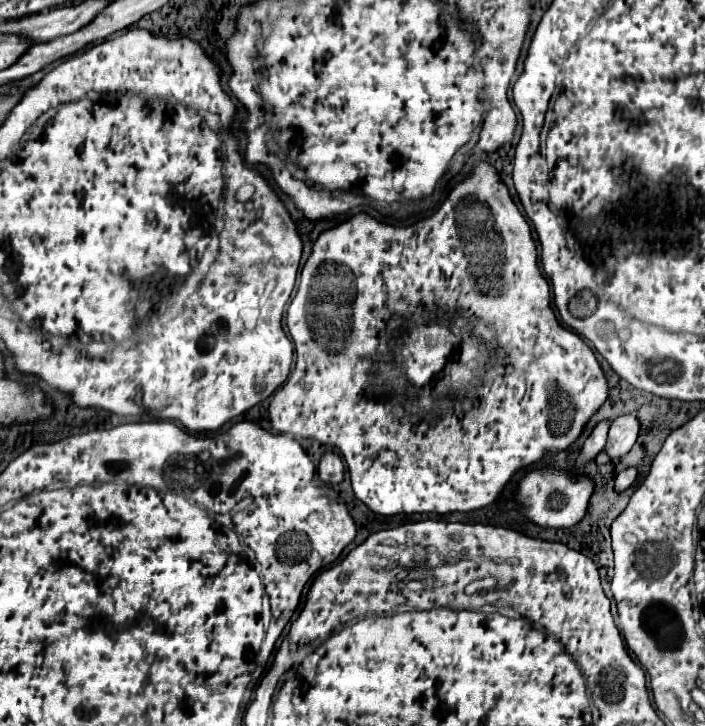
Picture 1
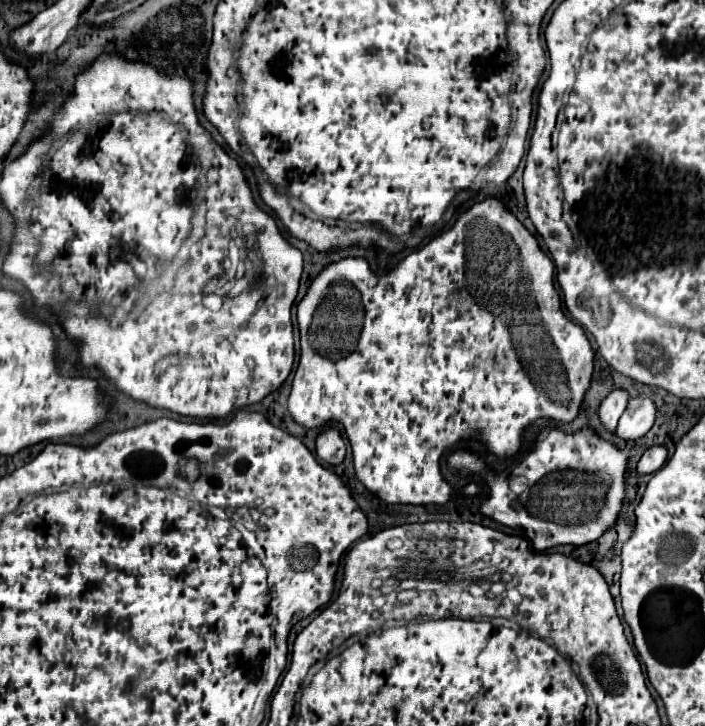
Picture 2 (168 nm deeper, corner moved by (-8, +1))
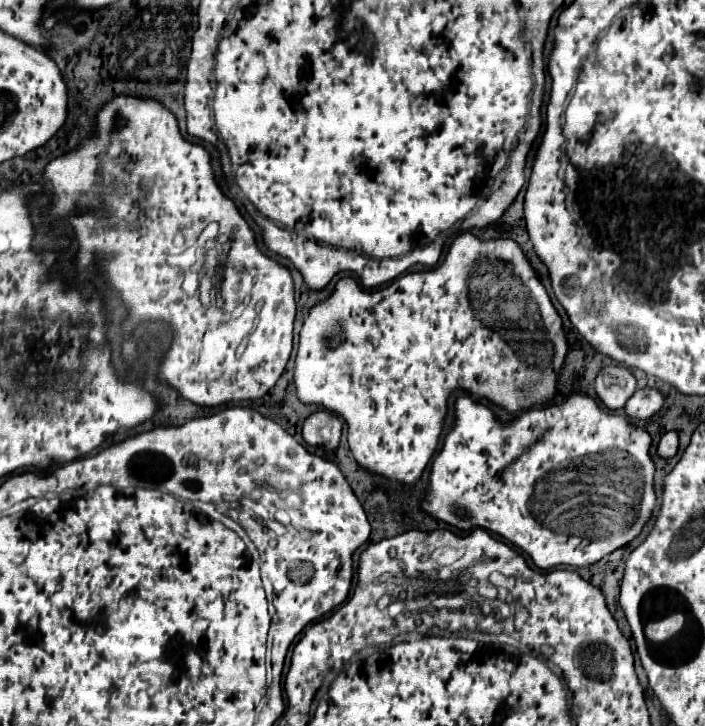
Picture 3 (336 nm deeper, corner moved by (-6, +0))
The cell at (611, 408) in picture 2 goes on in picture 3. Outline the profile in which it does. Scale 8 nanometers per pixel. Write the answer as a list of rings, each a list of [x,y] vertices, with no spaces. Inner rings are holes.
[[[604,366],[596,376],[596,392],[608,410],[620,410],[636,392],[636,378],[626,366]]]

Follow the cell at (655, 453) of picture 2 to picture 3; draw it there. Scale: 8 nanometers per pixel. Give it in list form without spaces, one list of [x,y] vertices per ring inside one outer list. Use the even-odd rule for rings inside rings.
[[[670,430],[658,442],[658,456],[672,458],[676,454],[676,450],[678,450],[678,432],[676,430]]]

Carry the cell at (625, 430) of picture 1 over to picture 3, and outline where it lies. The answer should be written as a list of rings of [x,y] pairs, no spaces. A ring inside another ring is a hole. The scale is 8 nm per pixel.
[[[638,388],[632,398],[626,402],[624,410],[626,416],[632,420],[646,420],[652,414],[656,414],[664,404],[664,398],[660,394],[660,390],[656,388]]]

